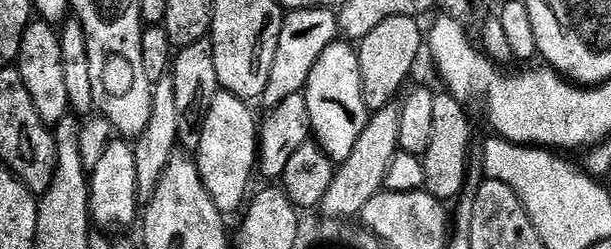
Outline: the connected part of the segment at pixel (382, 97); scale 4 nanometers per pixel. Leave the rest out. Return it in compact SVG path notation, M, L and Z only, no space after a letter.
M390 17L376 26L357 45L360 74L362 75L362 97L367 113L379 112L386 105L395 103L398 91L406 84L418 55L424 52L424 28L412 17Z

